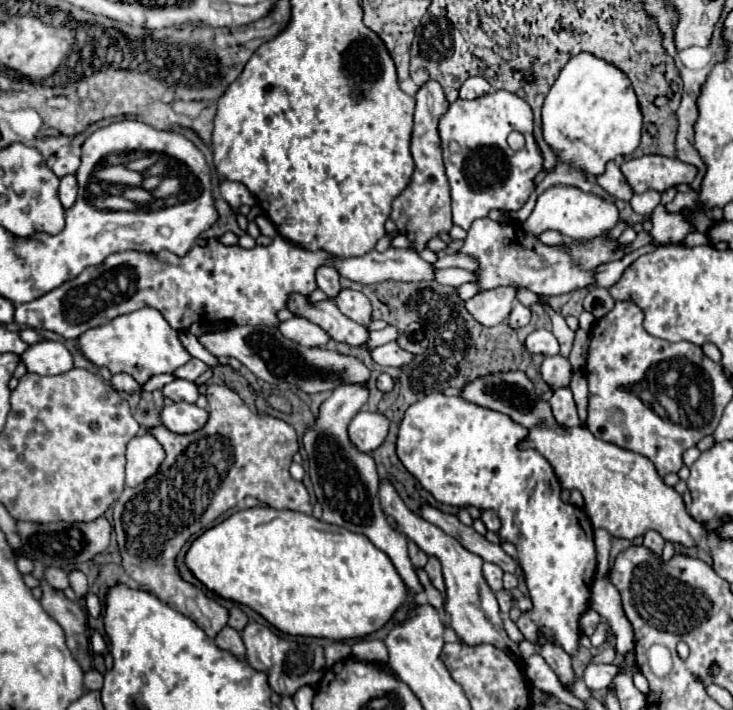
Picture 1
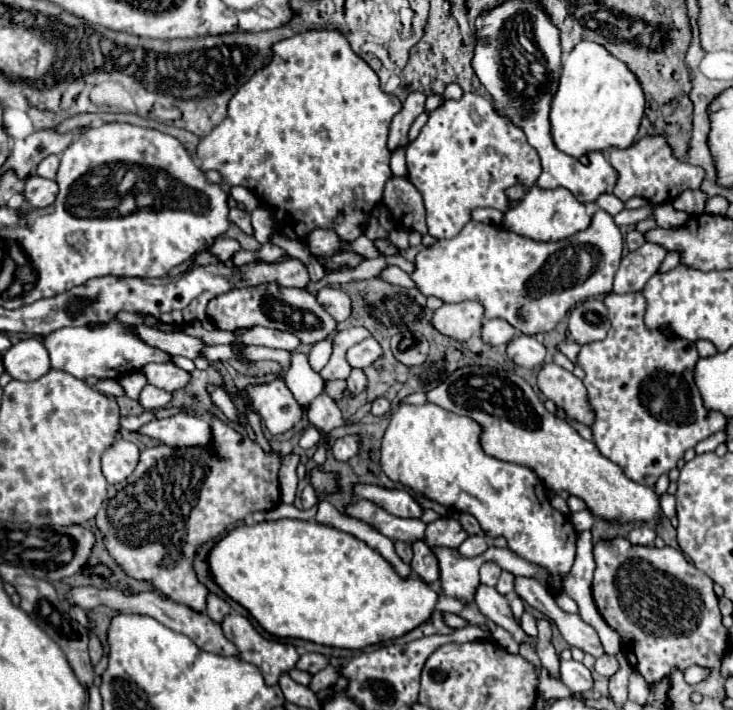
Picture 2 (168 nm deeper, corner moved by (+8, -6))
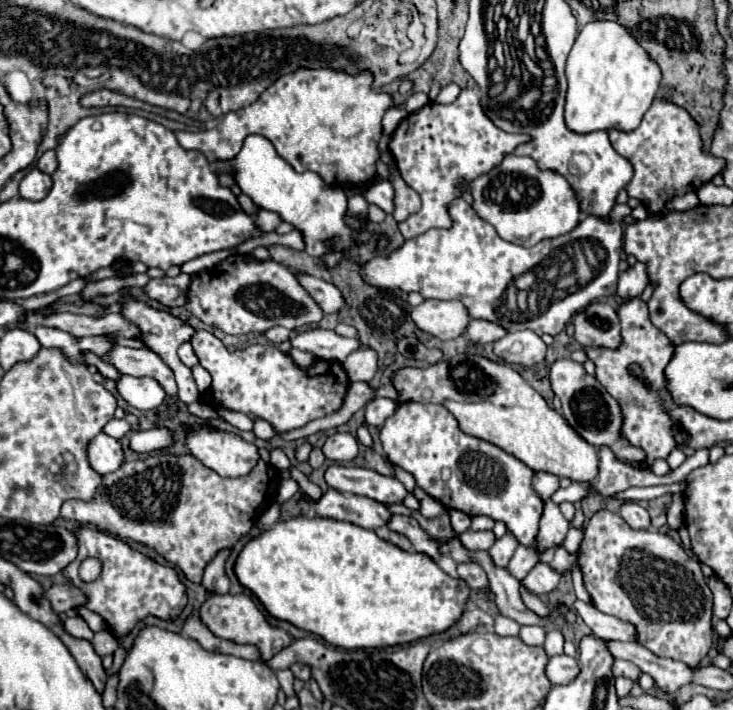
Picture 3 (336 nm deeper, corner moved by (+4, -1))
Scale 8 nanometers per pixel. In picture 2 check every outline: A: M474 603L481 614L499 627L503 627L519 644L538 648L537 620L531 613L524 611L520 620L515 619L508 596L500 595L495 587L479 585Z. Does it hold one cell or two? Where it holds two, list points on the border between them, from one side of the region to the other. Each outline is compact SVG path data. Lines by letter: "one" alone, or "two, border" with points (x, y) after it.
A: two, border (520, 620), (519, 624), (522, 630), (535, 637)

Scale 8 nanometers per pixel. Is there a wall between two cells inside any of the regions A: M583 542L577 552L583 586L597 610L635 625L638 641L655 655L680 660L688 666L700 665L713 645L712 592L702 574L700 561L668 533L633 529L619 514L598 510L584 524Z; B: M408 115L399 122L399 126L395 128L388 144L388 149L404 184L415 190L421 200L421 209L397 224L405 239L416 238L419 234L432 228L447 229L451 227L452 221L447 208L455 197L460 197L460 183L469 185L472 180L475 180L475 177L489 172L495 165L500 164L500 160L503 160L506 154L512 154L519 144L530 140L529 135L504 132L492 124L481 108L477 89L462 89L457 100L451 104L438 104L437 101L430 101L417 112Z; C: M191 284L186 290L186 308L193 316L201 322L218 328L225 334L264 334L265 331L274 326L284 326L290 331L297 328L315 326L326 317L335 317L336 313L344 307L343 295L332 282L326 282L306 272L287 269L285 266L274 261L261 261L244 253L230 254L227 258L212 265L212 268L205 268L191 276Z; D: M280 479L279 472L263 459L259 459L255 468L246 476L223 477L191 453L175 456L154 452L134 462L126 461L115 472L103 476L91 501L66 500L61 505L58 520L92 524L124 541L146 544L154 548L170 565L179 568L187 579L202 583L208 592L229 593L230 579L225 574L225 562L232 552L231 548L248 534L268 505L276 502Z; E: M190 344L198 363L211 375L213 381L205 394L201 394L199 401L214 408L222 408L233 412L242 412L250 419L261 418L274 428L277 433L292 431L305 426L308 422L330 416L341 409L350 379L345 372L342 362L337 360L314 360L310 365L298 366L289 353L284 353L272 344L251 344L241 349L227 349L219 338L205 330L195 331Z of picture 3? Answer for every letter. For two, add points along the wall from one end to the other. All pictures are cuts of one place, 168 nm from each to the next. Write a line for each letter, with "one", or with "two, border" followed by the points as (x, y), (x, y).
A: one
B: one
C: two, border (296, 272), (295, 279), (298, 284), (326, 316)
D: two, border (230, 549), (221, 549), (204, 566), (201, 576), (202, 582)
E: one

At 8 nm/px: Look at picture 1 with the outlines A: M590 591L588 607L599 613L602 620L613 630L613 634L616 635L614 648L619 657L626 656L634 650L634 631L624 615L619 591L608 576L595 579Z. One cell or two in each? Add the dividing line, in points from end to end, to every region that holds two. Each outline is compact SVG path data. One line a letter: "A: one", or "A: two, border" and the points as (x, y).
A: one

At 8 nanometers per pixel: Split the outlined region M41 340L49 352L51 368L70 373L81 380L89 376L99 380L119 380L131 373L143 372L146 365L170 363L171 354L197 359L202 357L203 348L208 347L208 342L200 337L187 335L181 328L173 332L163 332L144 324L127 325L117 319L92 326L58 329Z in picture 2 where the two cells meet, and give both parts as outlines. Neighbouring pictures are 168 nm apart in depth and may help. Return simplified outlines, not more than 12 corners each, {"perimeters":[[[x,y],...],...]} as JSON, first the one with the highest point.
{"perimeters":[[[117,319],[41,340],[51,368],[119,380],[170,353]],[[140,324],[134,331],[149,345],[191,360],[208,342],[181,328],[163,332]]]}

